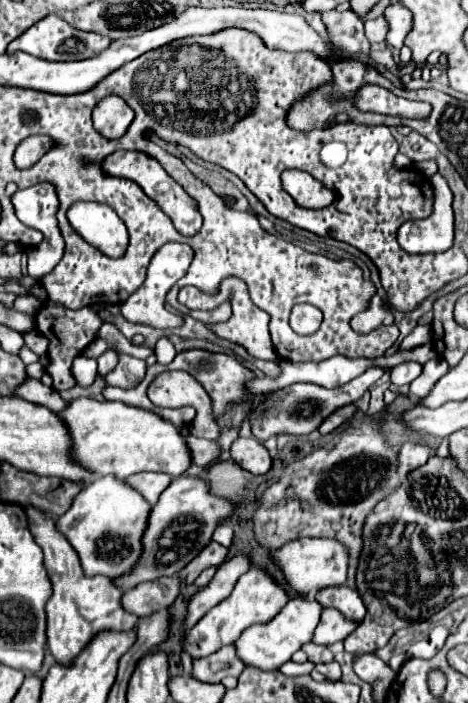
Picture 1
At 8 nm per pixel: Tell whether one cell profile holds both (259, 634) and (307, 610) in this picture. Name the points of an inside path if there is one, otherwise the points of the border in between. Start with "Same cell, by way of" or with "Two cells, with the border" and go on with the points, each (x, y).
Same cell, by way of (274, 635)

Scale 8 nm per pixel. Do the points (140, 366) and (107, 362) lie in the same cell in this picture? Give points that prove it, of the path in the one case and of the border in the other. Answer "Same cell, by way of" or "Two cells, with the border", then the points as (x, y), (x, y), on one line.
Two cells, with the border (103, 376), (107, 375), (108, 373), (111, 373), (116, 368), (116, 365), (119, 361), (117, 353)

